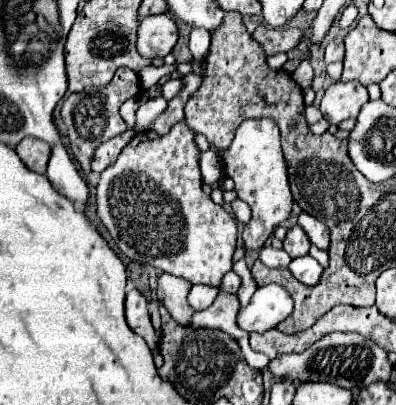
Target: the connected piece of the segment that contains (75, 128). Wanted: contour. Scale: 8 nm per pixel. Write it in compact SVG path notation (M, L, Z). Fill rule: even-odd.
M120 68L120 70L116 70L112 82L104 90L84 90L80 94L70 94L64 100L62 120L68 126L70 150L72 150L72 154L76 154L76 160L80 162L80 168L84 174L90 174L90 160L92 160L96 146L100 146L102 142L106 142L126 130L126 122L120 116L120 106L128 98L132 98L140 92L142 92L142 86L140 86L138 74L128 68Z

